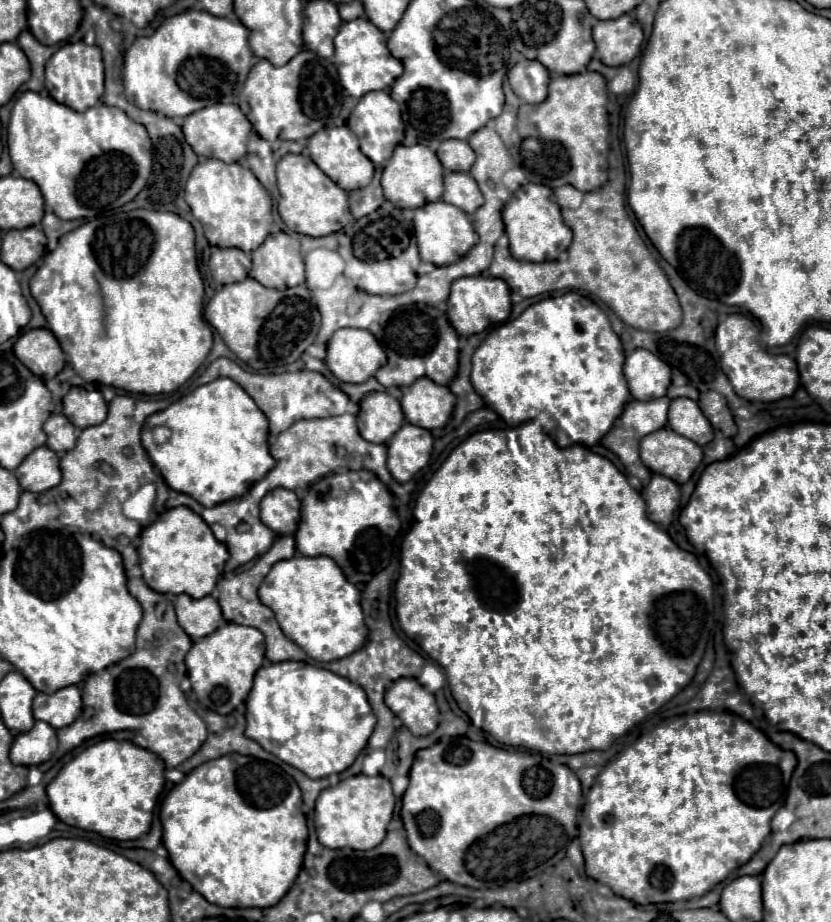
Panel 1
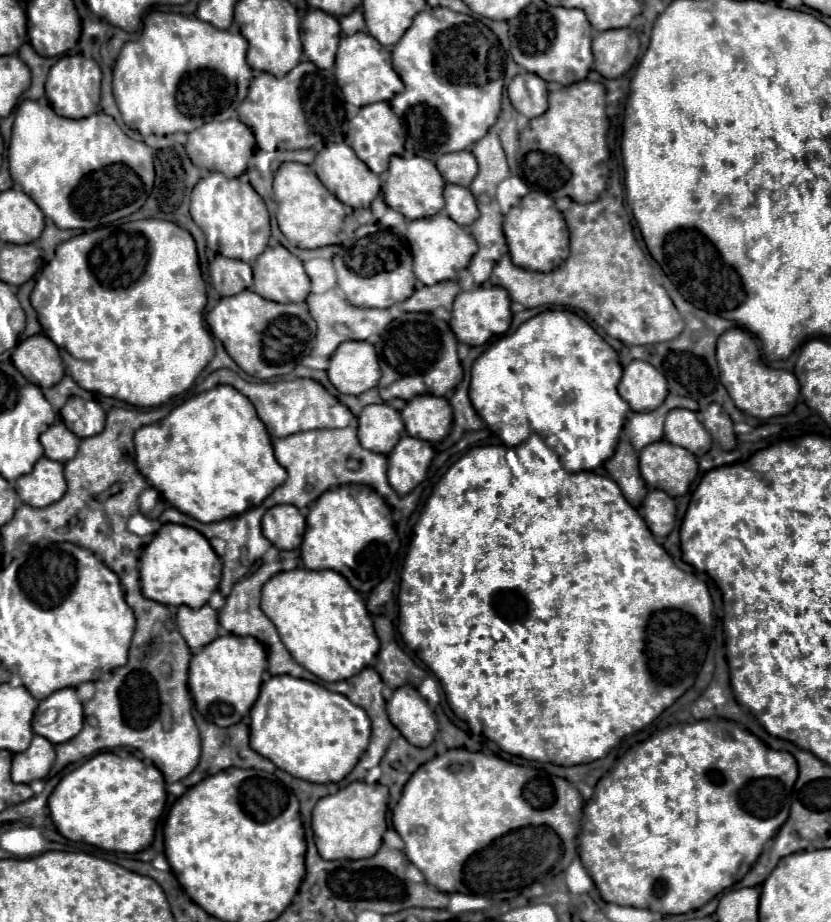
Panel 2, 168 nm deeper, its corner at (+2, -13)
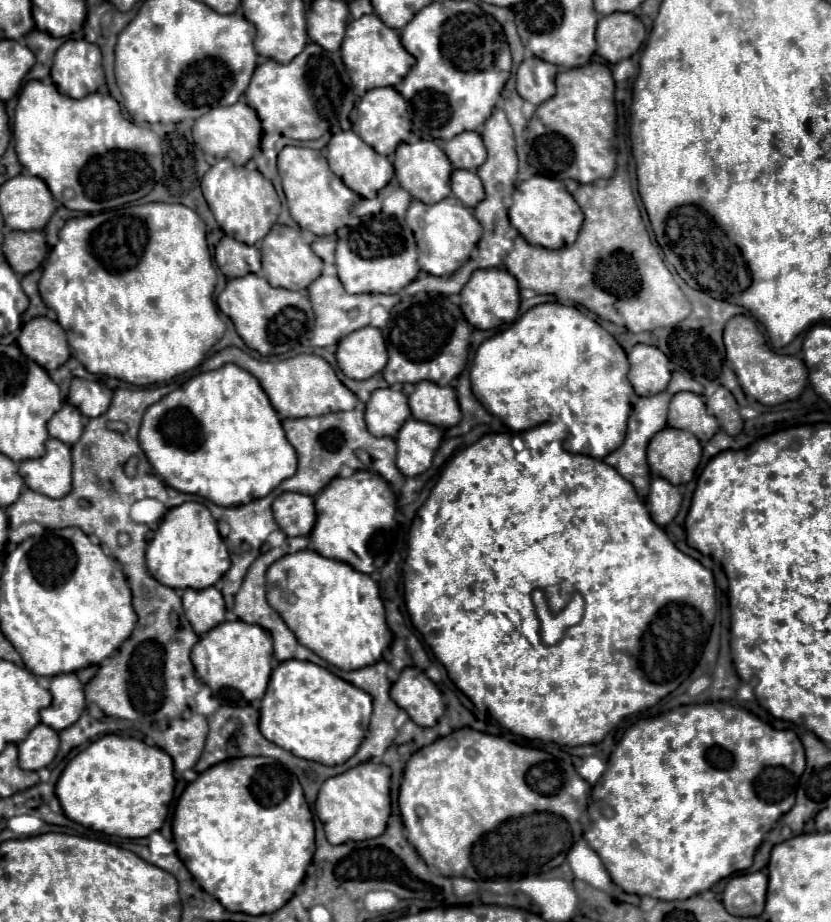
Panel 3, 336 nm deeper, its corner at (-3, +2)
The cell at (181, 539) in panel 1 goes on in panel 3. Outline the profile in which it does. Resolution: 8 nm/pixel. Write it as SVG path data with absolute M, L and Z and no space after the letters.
M187 501L165 513L155 537L147 545L145 563L157 581L173 589L211 587L231 565L227 545L217 531L217 521L211 517L205 505L195 501Z

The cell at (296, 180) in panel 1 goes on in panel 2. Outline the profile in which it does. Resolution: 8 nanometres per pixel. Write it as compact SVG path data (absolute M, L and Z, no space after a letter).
M284 162L273 181L274 200L278 202L276 220L282 234L290 244L298 248L322 248L330 244L338 244L338 234L342 230L346 210L344 204L320 184L314 170L306 164Z

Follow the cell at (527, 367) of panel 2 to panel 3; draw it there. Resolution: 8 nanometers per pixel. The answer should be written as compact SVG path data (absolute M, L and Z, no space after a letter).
M543 303L477 349L471 387L481 405L505 423L506 433L549 423L551 437L565 451L603 459L625 439L633 395L627 371L625 351L599 323L575 307Z

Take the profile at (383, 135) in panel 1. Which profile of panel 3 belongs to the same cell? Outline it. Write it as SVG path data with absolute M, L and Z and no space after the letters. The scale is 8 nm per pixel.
M379 87L379 89L367 91L357 107L357 115L359 117L353 125L353 131L359 133L359 137L381 155L395 153L397 145L407 139L407 133L411 127L409 105L393 87Z

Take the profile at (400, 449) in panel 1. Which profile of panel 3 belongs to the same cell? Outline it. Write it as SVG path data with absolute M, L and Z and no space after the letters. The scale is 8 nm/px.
M409 417L397 435L397 467L405 477L417 477L431 467L441 443L441 429Z

